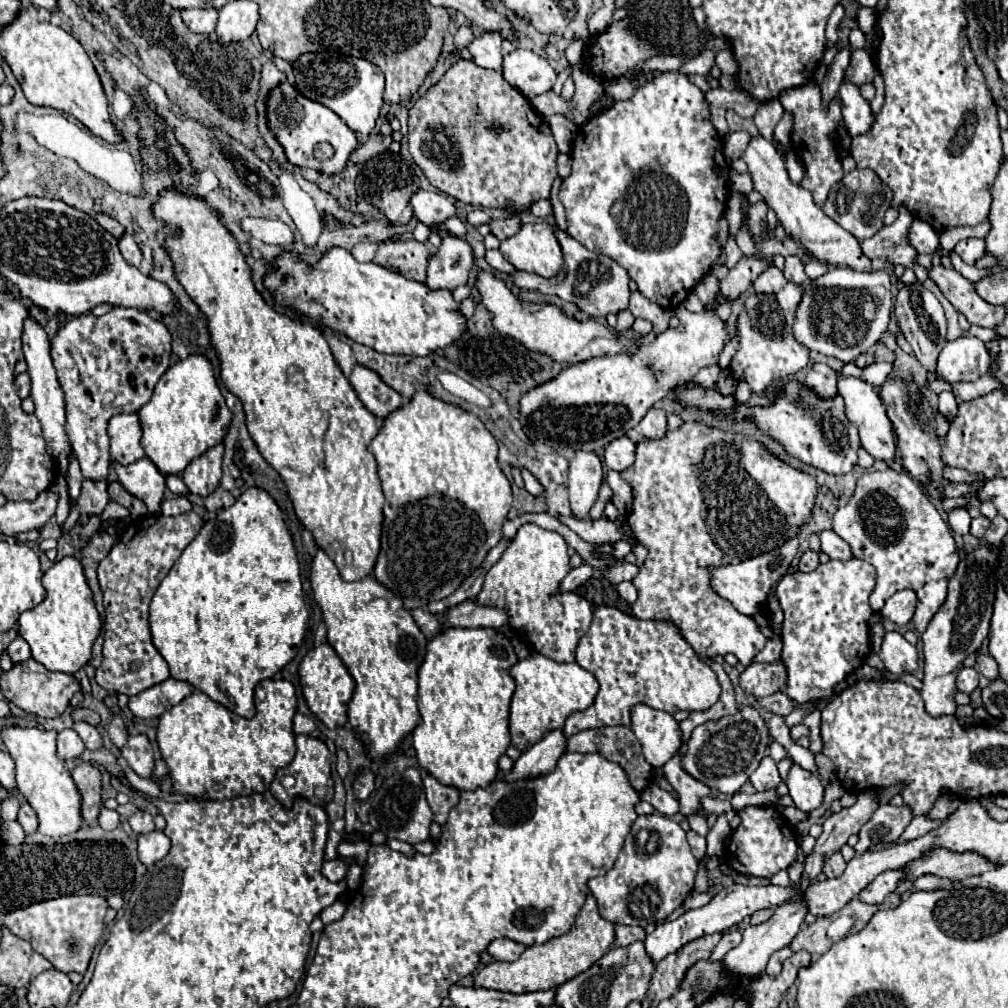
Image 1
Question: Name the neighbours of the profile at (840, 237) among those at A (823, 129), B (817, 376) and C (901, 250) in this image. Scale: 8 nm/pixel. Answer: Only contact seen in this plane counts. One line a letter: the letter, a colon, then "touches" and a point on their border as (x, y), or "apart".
A: touches (811, 194)
B: apart
C: touches (866, 254)

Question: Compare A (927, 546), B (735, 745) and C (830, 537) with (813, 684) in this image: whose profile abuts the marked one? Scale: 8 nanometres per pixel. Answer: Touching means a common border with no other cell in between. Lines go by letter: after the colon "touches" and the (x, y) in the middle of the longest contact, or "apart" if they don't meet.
A: touches (875, 579)
B: apart
C: touches (841, 559)

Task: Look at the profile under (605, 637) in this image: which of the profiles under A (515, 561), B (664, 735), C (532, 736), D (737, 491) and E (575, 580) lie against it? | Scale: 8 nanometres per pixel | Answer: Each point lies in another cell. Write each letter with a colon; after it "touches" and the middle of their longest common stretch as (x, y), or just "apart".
A: touches (585, 633)
B: touches (650, 707)
C: touches (594, 698)
D: touches (676, 625)
E: apart

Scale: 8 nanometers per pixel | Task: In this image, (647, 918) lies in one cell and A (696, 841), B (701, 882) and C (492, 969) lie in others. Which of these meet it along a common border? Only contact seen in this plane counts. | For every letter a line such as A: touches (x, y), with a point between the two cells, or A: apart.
A: touches (690, 848)
B: touches (696, 874)
C: touches (599, 911)

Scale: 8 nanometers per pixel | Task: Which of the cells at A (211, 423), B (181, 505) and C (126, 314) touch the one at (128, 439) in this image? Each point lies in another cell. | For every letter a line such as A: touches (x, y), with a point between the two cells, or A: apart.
A: touches (140, 423)
B: apart
C: touches (108, 434)

